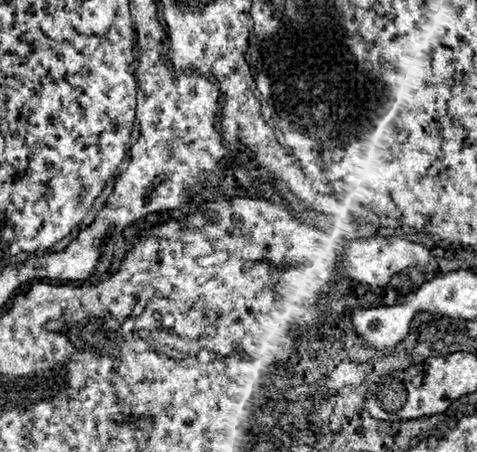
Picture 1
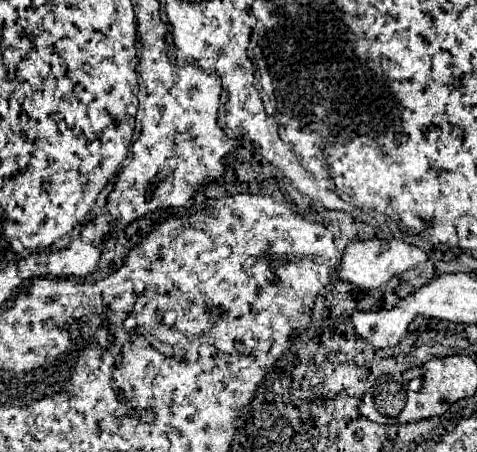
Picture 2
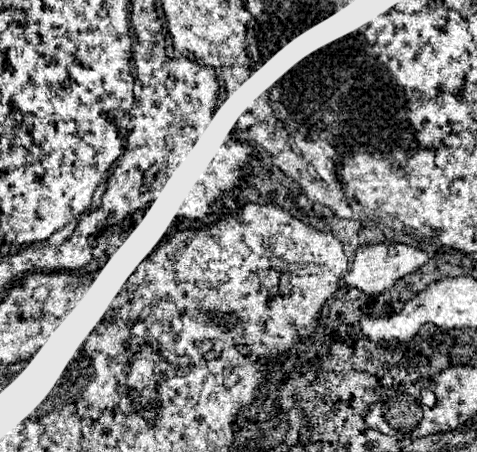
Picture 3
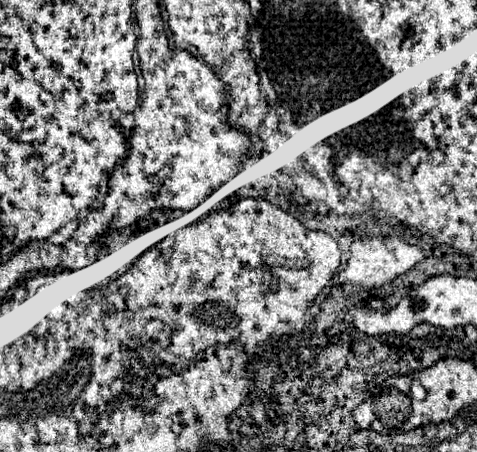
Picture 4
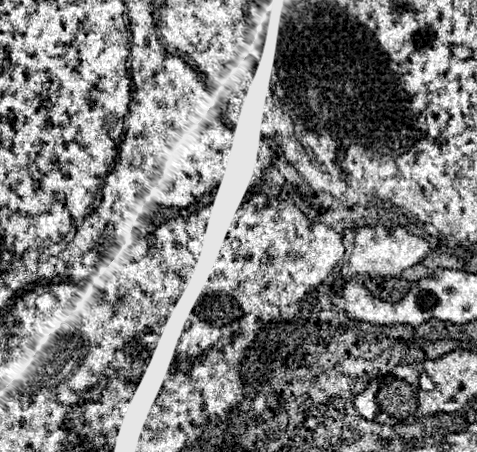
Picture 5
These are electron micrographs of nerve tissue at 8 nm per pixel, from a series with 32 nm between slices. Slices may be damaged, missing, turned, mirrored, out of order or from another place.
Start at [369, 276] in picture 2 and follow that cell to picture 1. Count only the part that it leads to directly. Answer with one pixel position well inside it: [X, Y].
[375, 261]

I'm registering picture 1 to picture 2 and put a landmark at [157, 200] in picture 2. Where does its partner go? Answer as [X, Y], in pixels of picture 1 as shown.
[155, 204]

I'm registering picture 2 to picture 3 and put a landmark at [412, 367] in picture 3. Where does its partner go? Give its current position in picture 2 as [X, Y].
[401, 356]

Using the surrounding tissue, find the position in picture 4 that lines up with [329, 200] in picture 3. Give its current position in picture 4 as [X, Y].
[323, 197]

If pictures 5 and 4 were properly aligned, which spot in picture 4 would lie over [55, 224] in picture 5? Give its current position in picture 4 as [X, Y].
[57, 214]

